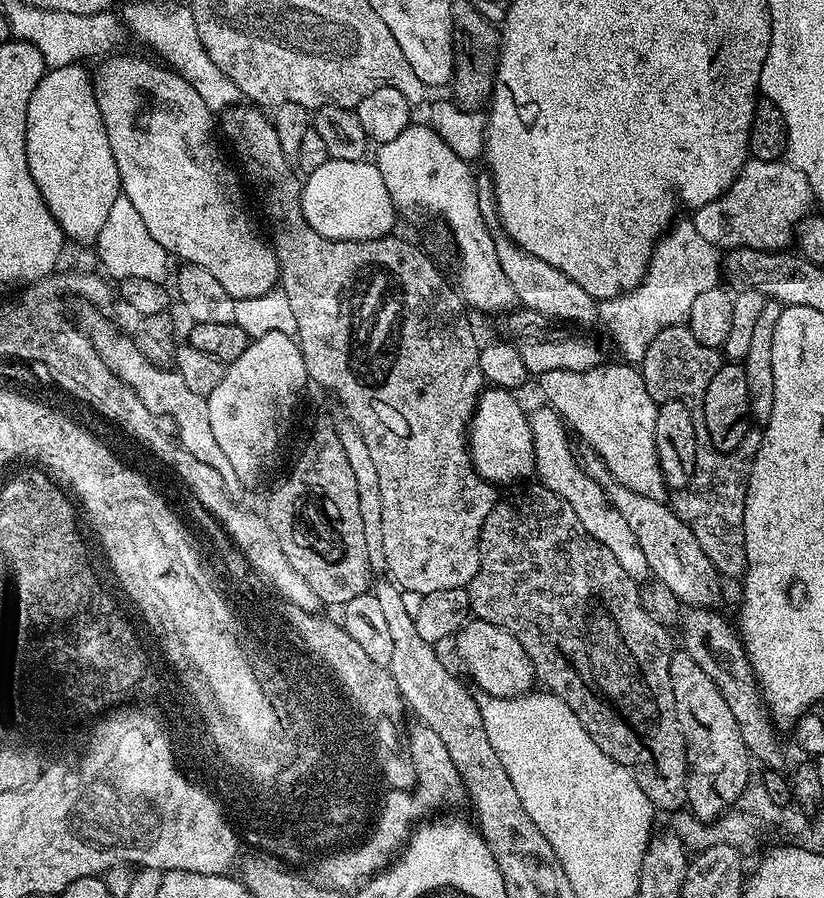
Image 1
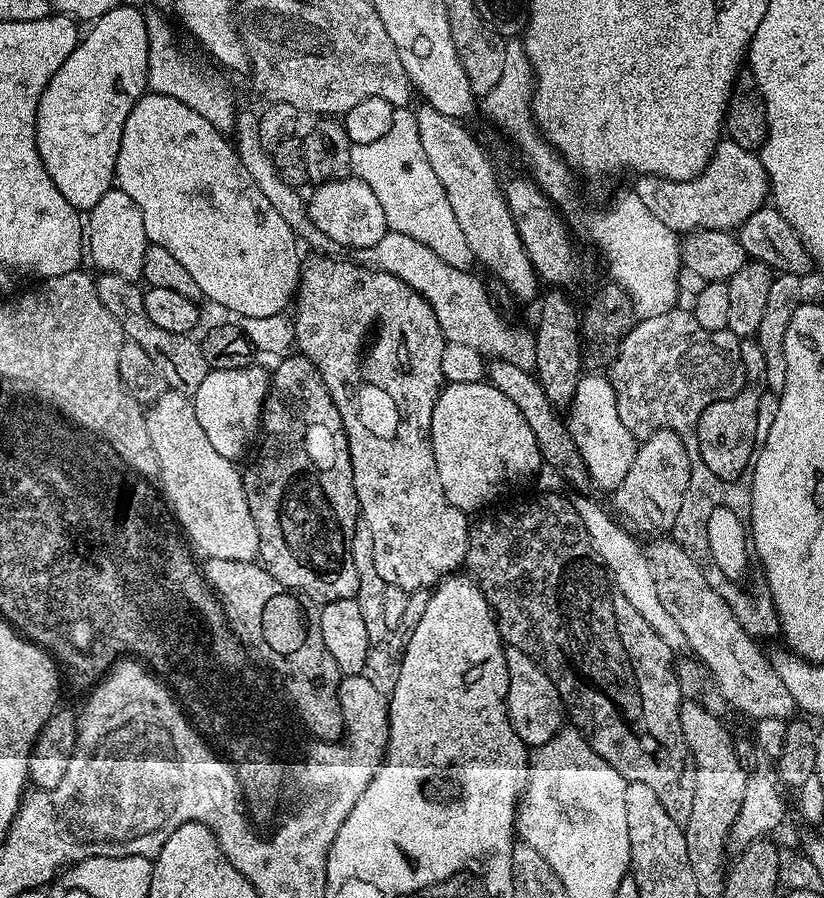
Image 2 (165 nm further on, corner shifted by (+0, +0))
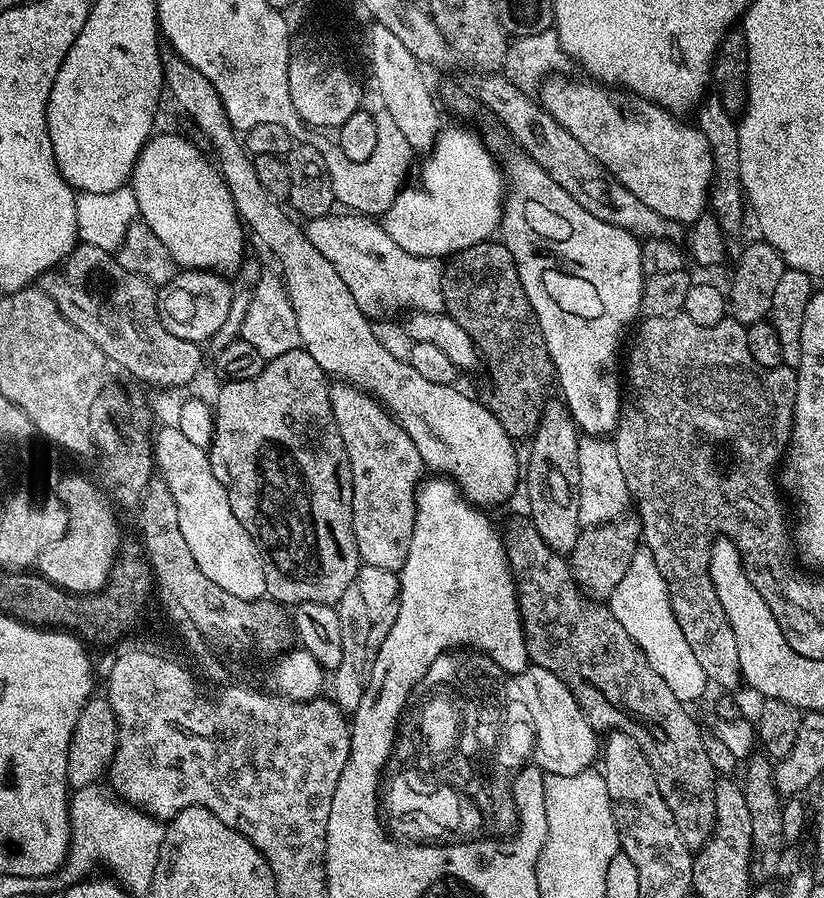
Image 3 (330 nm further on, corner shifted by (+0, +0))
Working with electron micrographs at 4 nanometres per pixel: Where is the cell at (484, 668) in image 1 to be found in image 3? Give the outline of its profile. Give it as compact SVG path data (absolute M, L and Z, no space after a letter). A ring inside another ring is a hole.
M529 666L519 673L517 688L527 701L524 712L529 715L530 731L536 735L536 741L531 745L535 751L532 762L549 776L589 771L595 765L592 763L598 760L598 734L590 726L574 694L570 694L566 682L550 674L550 670Z

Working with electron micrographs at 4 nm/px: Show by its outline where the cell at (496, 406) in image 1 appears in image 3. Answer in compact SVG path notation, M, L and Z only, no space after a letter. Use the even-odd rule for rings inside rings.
M164 50L160 53L160 61L164 63L164 83L167 95L172 95L172 100L204 131L206 139L212 143L212 148L216 151L215 159L218 161L220 173L224 175L224 181L230 182L228 189L238 202L237 210L242 210L241 220L245 225L276 255L276 260L280 263L278 267L279 275L284 282L284 289L288 292L290 302L294 306L294 318L298 318L298 334L304 351L322 366L322 370L327 372L329 377L339 378L341 381L354 384L376 397L384 405L389 416L410 434L410 442L418 446L418 454L422 454L425 465L432 468L433 473L443 474L451 478L456 487L460 489L464 499L472 501L481 509L491 509L491 504L504 504L516 492L522 480L522 460L516 457L514 437L502 426L502 422L497 418L495 412L487 403L479 404L472 396L467 396L464 392L459 392L459 387L450 384L439 384L438 382L426 382L418 370L408 363L407 359L395 356L386 345L380 344L376 337L376 332L372 329L373 321L365 316L363 310L354 302L354 294L350 294L350 286L342 282L338 271L334 266L330 266L330 261L318 252L317 247L310 242L305 229L286 211L285 205L281 201L275 200L270 191L262 186L261 179L258 178L255 170L253 157L246 151L243 143L238 139L237 129L233 128L226 110L222 106L222 98L214 90L214 86L205 76L198 74L194 66L190 66L171 50Z

